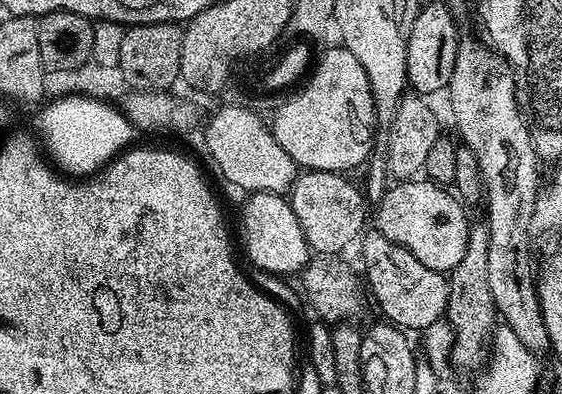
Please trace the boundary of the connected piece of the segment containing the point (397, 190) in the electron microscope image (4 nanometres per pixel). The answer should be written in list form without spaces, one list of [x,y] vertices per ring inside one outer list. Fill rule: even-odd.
[[[429,179],[399,180],[387,188],[376,203],[376,209],[377,232],[410,251],[420,263],[424,263],[424,267],[449,275],[456,263],[464,259],[472,221],[466,218],[467,206],[449,188]]]

